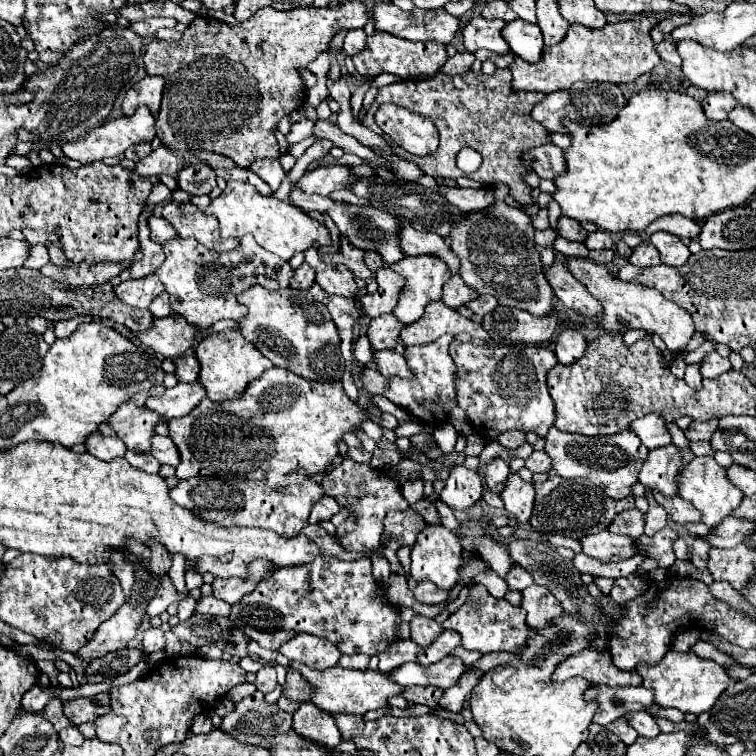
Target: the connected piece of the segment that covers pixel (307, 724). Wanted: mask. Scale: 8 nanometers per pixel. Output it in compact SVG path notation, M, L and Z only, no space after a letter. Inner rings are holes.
M300 703L300 709L292 715L292 729L306 741L312 741L320 747L334 749L338 747L340 731L336 723L332 723L332 715L312 707L312 703Z

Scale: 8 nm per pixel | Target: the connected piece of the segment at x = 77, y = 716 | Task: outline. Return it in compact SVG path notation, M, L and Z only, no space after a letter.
M96 695L96 697L80 697L72 701L64 701L64 715L72 721L72 725L82 725L88 721L94 721L100 717L108 703L108 695Z

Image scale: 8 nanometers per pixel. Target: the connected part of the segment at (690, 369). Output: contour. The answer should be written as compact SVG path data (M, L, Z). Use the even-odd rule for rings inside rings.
M698 363L686 367L686 377L684 377L684 381L686 381L686 385L692 387L692 389L700 389L700 387L702 387L702 377L700 377L700 365L698 365Z

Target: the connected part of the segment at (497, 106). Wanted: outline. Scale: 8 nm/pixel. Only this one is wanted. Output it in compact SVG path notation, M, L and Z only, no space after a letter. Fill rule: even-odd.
M496 69L492 75L486 75L482 71L466 71L460 75L444 75L436 73L424 81L402 81L388 87L382 87L378 91L378 97L374 105L366 111L362 117L362 125L380 135L380 128L375 122L376 105L382 103L394 103L402 105L414 113L420 113L424 117L430 117L438 129L440 145L432 155L419 157L408 155L407 151L394 144L394 151L403 159L414 161L426 175L430 177L442 177L442 179L458 179L458 177L470 177L474 181L480 181L482 185L498 185L506 183L510 187L510 195L520 201L522 205L534 203L530 197L530 187L520 179L522 173L528 173L530 169L520 163L520 153L528 147L544 145L550 141L548 131L536 123L530 117L530 109L540 103L546 95L532 93L532 91L514 91L512 89L512 73L510 69ZM462 147L470 147L482 155L482 165L478 171L466 175L456 167L456 155Z

